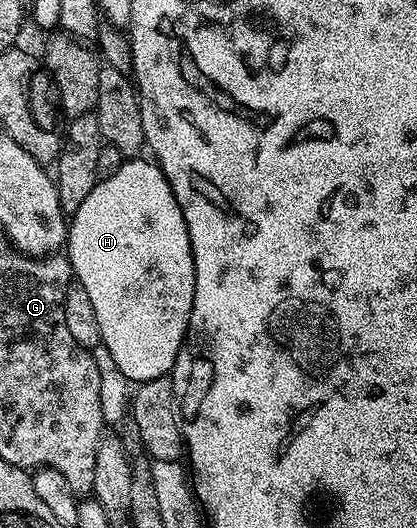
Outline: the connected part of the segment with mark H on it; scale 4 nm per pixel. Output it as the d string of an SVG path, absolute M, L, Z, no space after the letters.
M141 156L130 157L122 161L119 172L115 172L115 176L98 180L95 188L91 188L87 200L79 204L79 208L71 216L71 221L67 226L67 257L73 266L76 285L87 291L87 297L95 308L95 320L99 320L101 345L107 348L107 352L111 352L115 364L119 364L119 372L123 372L123 376L133 384L164 378L172 371L173 365L177 363L181 346L185 343L185 333L189 330L189 317L195 296L195 260L191 248L191 236L187 232L187 220L183 220L183 212L175 200L175 192L160 166L156 161L144 162L143 159L144 157Z

